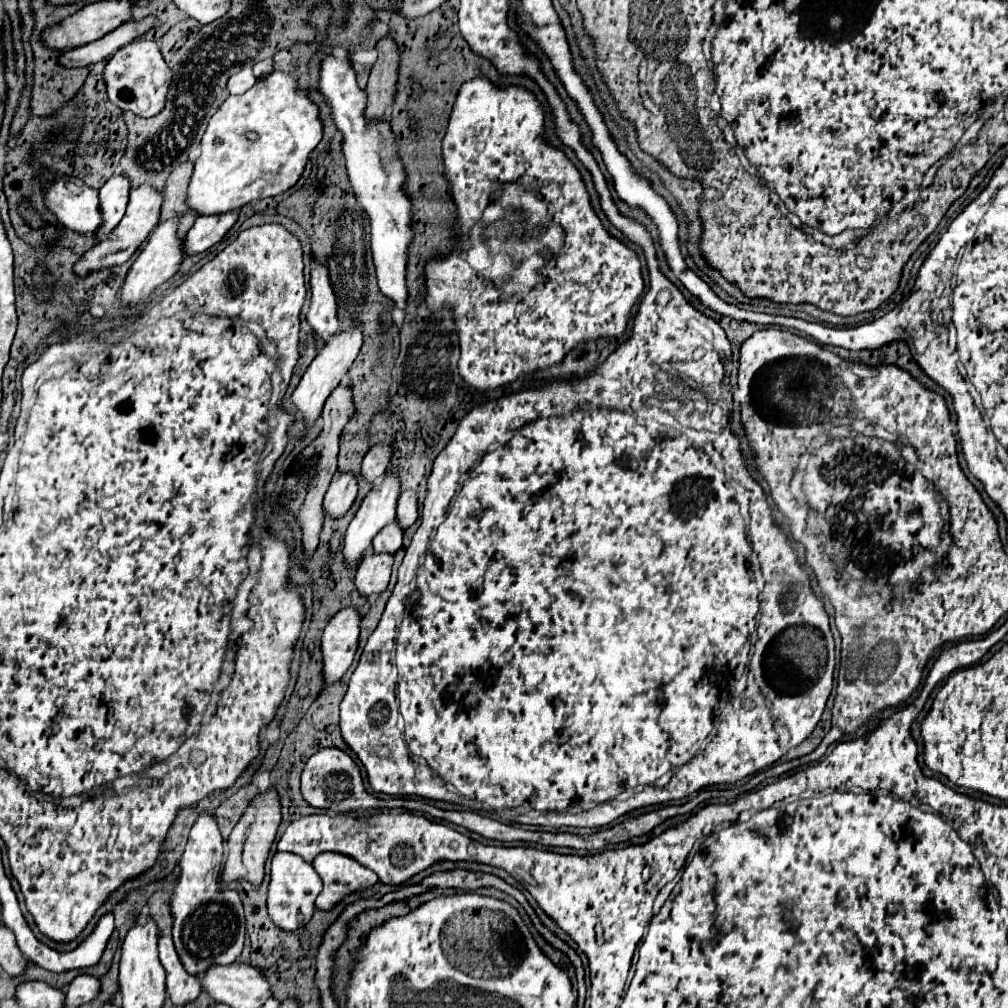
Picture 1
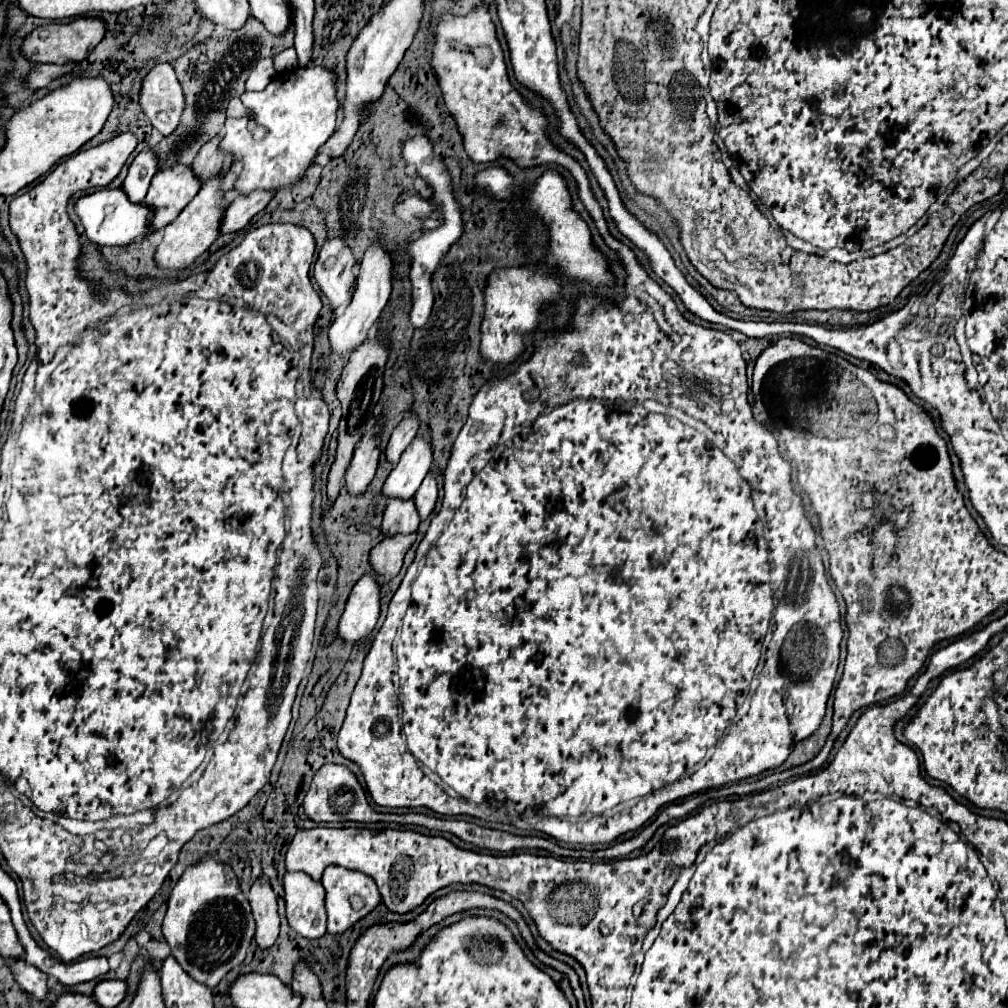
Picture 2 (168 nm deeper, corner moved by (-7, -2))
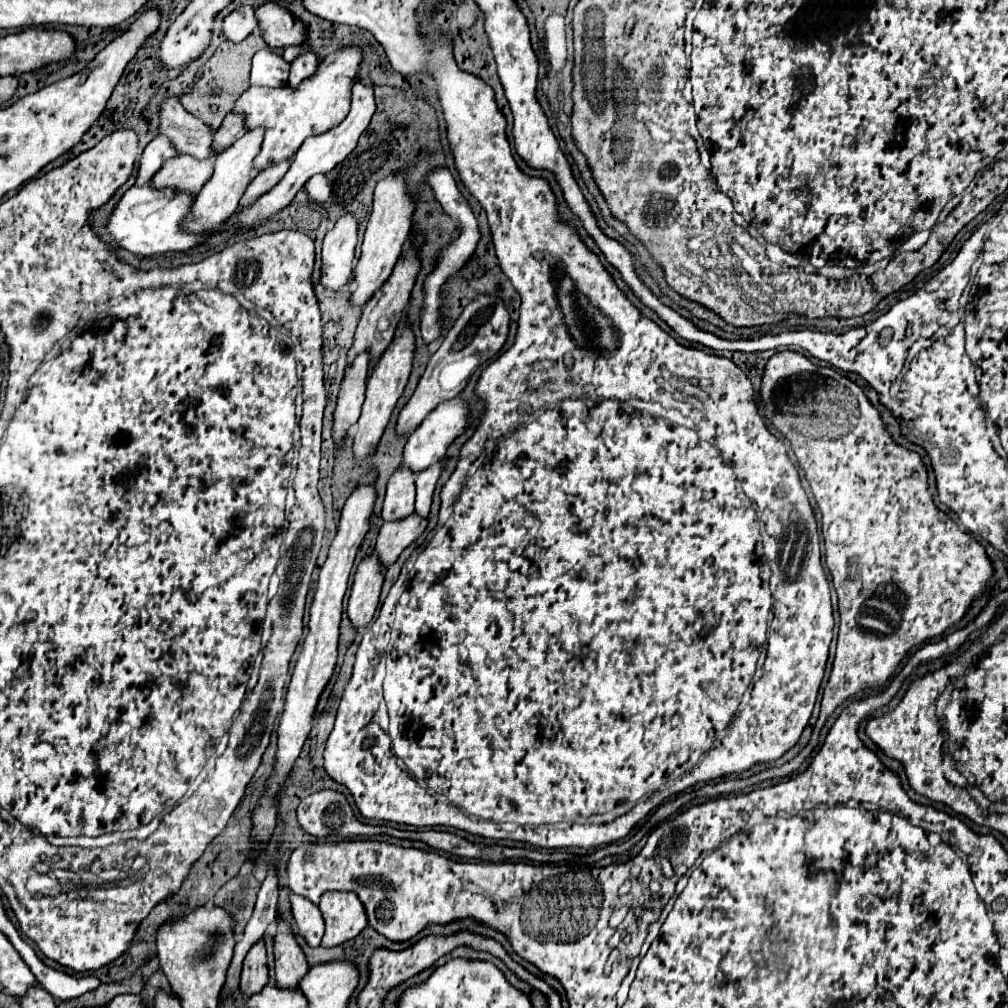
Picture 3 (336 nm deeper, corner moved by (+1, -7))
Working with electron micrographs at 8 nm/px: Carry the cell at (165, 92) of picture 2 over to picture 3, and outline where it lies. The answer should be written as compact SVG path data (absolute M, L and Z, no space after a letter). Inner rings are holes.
M176 97L162 103L160 133L172 139L178 153L198 159L216 157L216 151L212 149L214 131L208 129L208 125L198 117L192 117Z

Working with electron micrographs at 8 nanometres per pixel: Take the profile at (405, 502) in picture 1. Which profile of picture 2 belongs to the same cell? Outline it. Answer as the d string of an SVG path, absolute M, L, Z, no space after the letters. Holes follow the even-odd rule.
M428 474L422 482L422 486L418 488L416 496L414 496L414 502L416 502L416 510L418 510L418 516L420 520L426 520L430 516L430 512L434 510L434 504L436 504L436 498L438 498L438 490L436 490L436 480L432 474Z

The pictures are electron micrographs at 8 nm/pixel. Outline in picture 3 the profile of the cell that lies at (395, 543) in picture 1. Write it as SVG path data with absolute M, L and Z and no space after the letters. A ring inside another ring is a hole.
M398 467L388 481L386 499L382 507L384 521L398 521L408 517L414 511L414 495L416 495L416 475L408 473L408 469Z

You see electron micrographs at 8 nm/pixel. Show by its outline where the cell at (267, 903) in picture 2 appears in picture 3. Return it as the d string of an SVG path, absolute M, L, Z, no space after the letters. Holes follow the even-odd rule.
M258 941L246 955L242 977L240 977L240 993L244 999L260 993L268 983L268 967L266 967L266 949L264 941Z

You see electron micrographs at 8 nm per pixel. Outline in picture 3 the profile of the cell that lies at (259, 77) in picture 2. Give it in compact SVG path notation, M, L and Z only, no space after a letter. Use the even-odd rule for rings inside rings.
M260 49L252 59L252 75L250 83L260 87L280 87L288 83L290 63L282 59L282 55L272 49Z

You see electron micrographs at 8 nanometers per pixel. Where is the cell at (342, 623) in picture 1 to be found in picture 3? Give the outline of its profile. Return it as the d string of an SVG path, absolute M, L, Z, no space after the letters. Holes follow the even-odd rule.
M372 553L360 561L354 575L354 585L346 609L352 625L364 627L372 621L380 601L382 583L384 583L384 565L380 563L378 555Z

